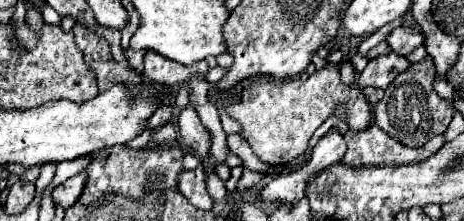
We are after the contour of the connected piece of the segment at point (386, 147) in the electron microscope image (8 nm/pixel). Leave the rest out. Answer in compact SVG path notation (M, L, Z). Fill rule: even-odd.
M377 125L367 127L365 131L347 131L347 153L343 157L345 165L351 167L363 167L363 165L407 165L407 163L419 163L427 157L431 157L439 147L445 143L445 135L433 137L423 147L409 149L397 143L395 139L387 137L385 131L381 131Z

